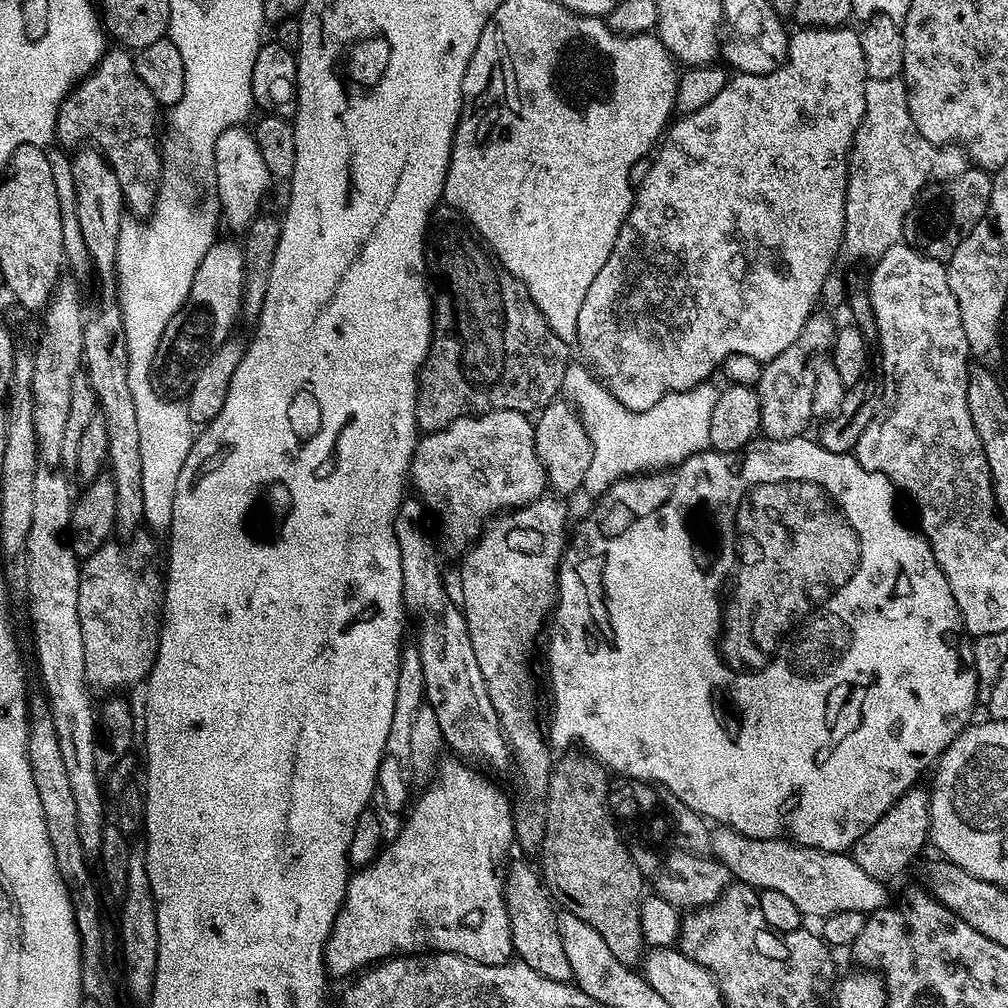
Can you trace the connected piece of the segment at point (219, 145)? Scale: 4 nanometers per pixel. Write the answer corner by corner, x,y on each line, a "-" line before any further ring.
247,127
227,128
218,138
214,146
214,184
216,180
215,199
219,211
228,219
232,228
247,229
255,216
261,215
264,199
268,196
268,187
274,184
274,177
266,170
266,162
262,159
262,150
258,150
258,142

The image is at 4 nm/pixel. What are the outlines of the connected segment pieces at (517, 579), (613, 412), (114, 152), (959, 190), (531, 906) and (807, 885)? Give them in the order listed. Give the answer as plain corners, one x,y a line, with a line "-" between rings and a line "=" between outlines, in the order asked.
545,494
526,506
493,516
476,543
463,553
464,565
460,568
460,592
464,595
462,611
470,630
470,646
474,646
478,670
482,670
490,702
494,702
500,729
508,741
514,772
516,768
516,788
520,791
520,801
514,804
514,840
519,847
521,844
532,854
539,853
544,837
544,801
554,767
554,756
551,756
553,753
542,731
541,721
540,724
536,721
536,680
532,677
532,655
536,652
536,639
540,631
542,636
556,607
560,559
564,557
566,533
569,531
568,508
564,504
567,503
563,499
=
705,382
685,392
671,392
645,412
631,412
626,406
622,406
622,402
618,402
618,398
604,400
604,404
600,404
600,412
596,412
596,428
592,428
588,435
592,443
592,457
586,465
583,491
589,492
592,498
598,498
610,485
617,484
619,480
663,472
675,468
694,454
709,451
710,417
714,414
714,402
718,402
720,397
720,392
714,385
715,383
=
120,46
113,49
113,52
112,49
105,51
96,67
73,87
60,104
55,143
64,150
75,149
81,142
97,148
118,176
127,211
144,218
155,208
156,194
160,190
162,109
154,94
146,90
142,78
138,78
133,53
=
975,166
949,180
937,180
917,194
916,201
904,219
903,243
932,260
947,262
958,246
986,214
990,202
991,175
=
516,863
506,874
504,900
510,918
511,942
517,959
526,962
531,969
562,984
573,979
570,958
566,958
564,938
555,905
543,886
539,871
532,865
=
723,826
717,827
711,838
711,855
725,864
739,883
749,884
760,892
778,890
786,894
786,898
798,906
801,917
823,918
830,914
842,914
842,910
858,910
867,914
889,907
889,885
878,878
870,878
870,874
866,874
866,870
862,870
851,855
803,848
801,844
783,838
755,840

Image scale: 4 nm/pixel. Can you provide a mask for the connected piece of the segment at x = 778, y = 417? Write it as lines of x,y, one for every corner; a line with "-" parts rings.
823,310
812,313
802,326
798,338
778,354
778,358
767,361
760,372
760,381
754,384
760,403
760,432
769,440
789,440
807,433
808,423
813,423
814,378
816,365
829,355
836,337
837,321
834,322

